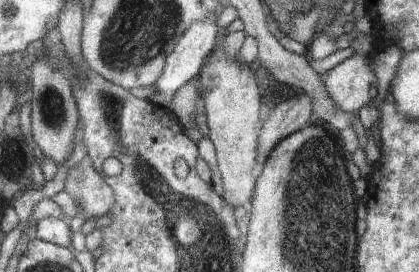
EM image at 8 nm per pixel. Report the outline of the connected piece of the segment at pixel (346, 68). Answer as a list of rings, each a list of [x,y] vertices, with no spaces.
[[[354,54],[349,59],[342,61],[340,65],[336,65],[334,69],[327,71],[324,77],[325,87],[335,107],[340,111],[352,113],[360,110],[363,105],[370,104],[370,86],[376,82],[375,74],[370,66],[372,56],[373,54],[368,57]]]

